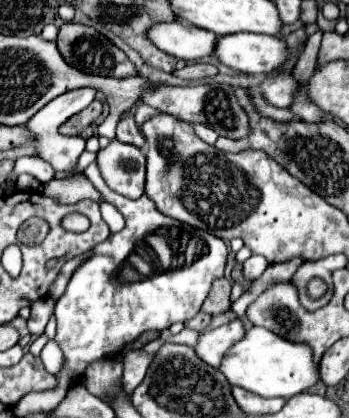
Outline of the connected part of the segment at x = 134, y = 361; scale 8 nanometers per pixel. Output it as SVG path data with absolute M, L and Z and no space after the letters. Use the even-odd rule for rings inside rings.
M130 351L126 353L124 357L124 373L122 373L122 379L120 379L120 385L124 389L124 393L130 397L132 391L140 385L140 381L144 379L146 375L146 369L148 365L152 363L152 355L146 355L142 351Z

